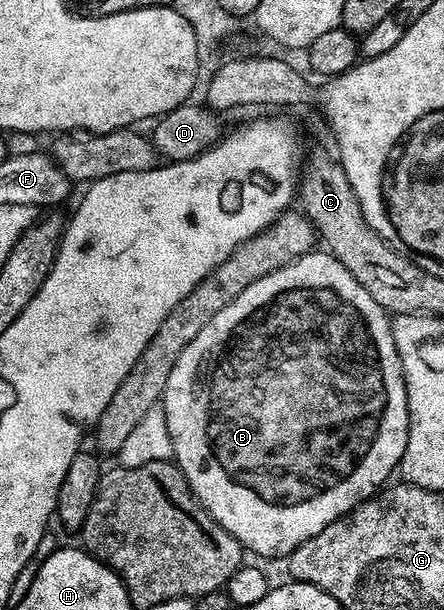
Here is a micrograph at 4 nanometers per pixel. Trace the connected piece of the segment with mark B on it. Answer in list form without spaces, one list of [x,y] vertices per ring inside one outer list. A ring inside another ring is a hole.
[[[325,249],[309,251],[306,255],[300,255],[295,261],[267,273],[267,277],[259,277],[251,285],[247,285],[247,289],[243,289],[243,293],[239,293],[239,297],[235,297],[235,301],[231,301],[231,305],[223,305],[223,309],[219,309],[219,313],[215,313],[215,317],[211,317],[211,321],[207,321],[207,325],[203,325],[203,330],[195,337],[195,341],[191,341],[187,345],[187,349],[183,349],[183,353],[179,353],[179,361],[175,361],[175,369],[171,369],[171,373],[167,377],[165,393],[162,395],[159,405],[165,410],[167,417],[167,433],[171,433],[173,459],[187,477],[189,488],[192,489],[197,502],[204,505],[205,512],[219,526],[227,529],[227,533],[231,533],[231,537],[235,537],[235,541],[239,541],[246,552],[254,551],[255,554],[262,555],[265,559],[277,559],[280,555],[281,558],[287,557],[296,547],[303,545],[303,541],[311,541],[311,537],[315,537],[315,533],[323,533],[323,529],[327,529],[327,525],[331,525],[331,521],[343,517],[348,511],[354,511],[363,500],[373,498],[390,482],[389,474],[392,471],[394,474],[400,468],[409,436],[409,406],[405,392],[405,375],[401,372],[399,353],[395,349],[390,316],[375,301],[375,297],[371,297],[371,293],[367,293],[367,289],[363,289],[363,285],[359,285],[359,281],[355,281],[355,277],[351,277],[351,273],[347,273],[345,266]]]

